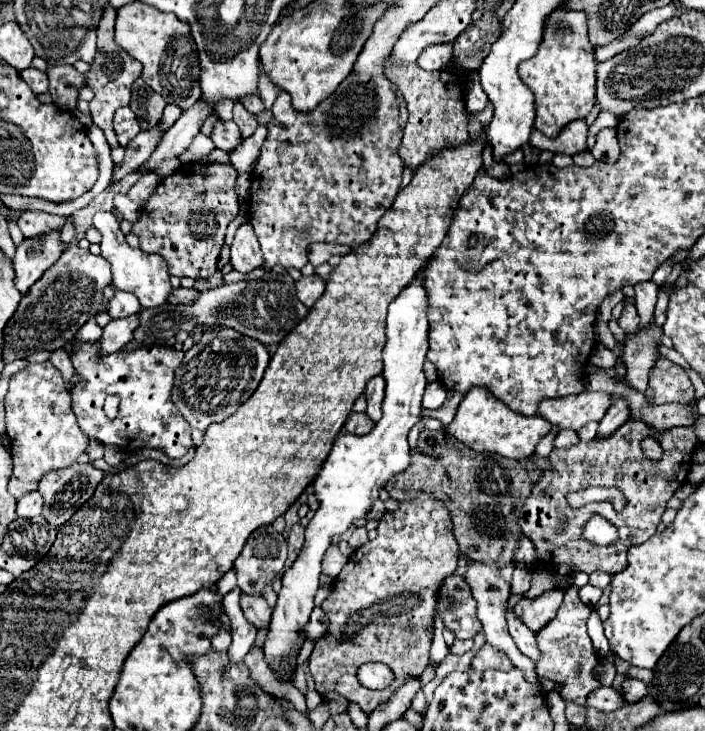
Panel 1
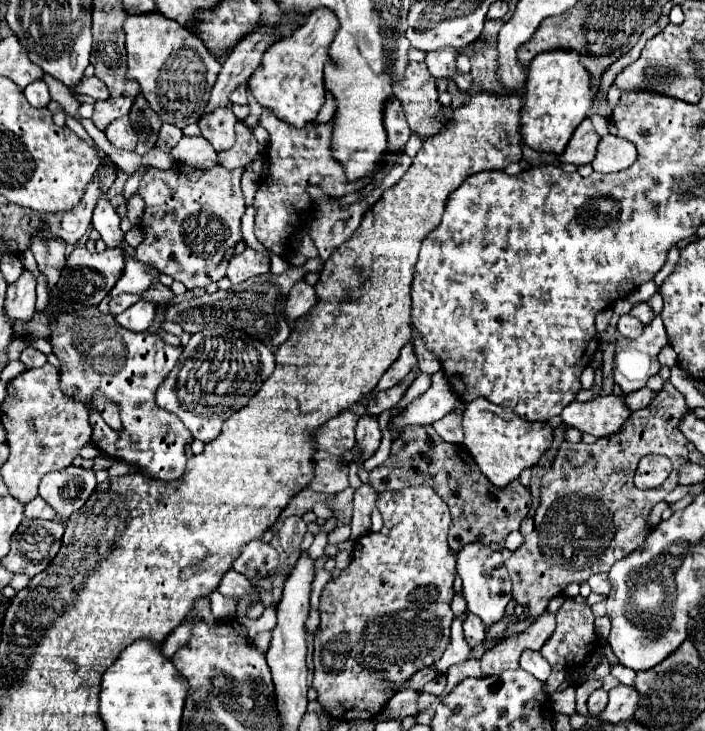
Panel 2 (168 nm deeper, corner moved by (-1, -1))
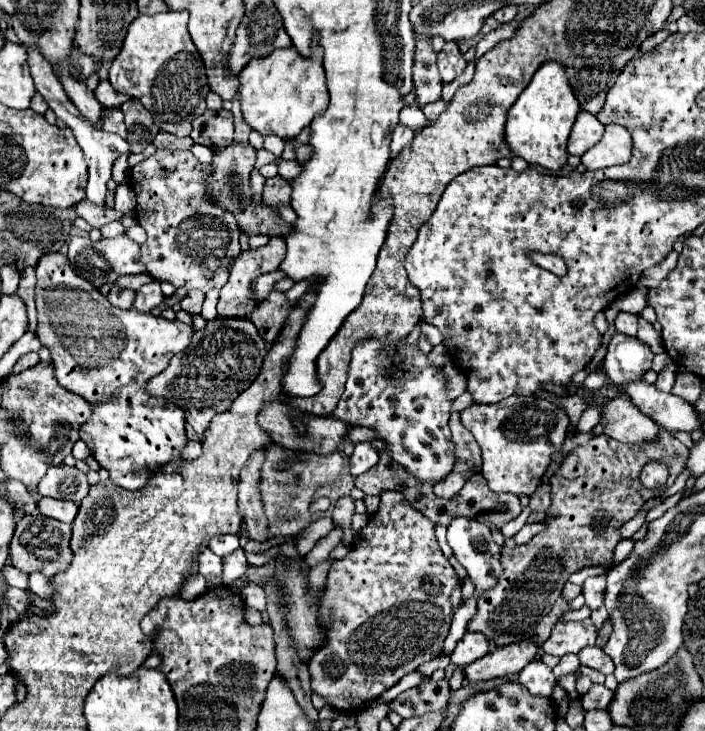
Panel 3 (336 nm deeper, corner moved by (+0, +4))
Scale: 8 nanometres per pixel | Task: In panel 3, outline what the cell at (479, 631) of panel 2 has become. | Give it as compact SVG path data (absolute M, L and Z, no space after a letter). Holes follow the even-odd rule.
M466 632L464 638L458 642L456 650L452 652L450 660L454 666L468 666L488 652L490 652L490 644L486 642L486 638L482 634Z

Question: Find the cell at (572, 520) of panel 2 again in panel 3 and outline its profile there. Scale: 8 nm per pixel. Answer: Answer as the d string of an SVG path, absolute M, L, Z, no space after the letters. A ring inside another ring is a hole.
M666 430L658 442L642 446L622 444L600 434L588 444L574 448L550 480L550 510L554 516L546 518L546 530L524 546L502 550L500 562L504 572L500 582L480 596L478 612L466 624L466 630L484 634L496 648L532 638L538 622L552 610L570 574L584 566L608 564L620 542L620 526L632 520L646 500L660 494L660 490L648 490L640 482L644 464L654 460L662 460L670 476L678 478L688 460L688 448Z

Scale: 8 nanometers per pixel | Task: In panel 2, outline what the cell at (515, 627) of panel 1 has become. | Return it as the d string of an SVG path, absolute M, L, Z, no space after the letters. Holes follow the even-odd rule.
M523 651L521 669L531 673L533 677L537 677L541 683L545 683L549 673L551 673L551 667L549 667L547 659L539 651Z

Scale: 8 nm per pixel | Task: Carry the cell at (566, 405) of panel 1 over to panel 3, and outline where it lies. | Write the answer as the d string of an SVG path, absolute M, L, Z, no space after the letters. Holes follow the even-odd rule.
M614 398L602 408L602 420L606 422L604 434L626 444L644 444L658 438L660 428L646 414L640 414L636 406L626 398Z

